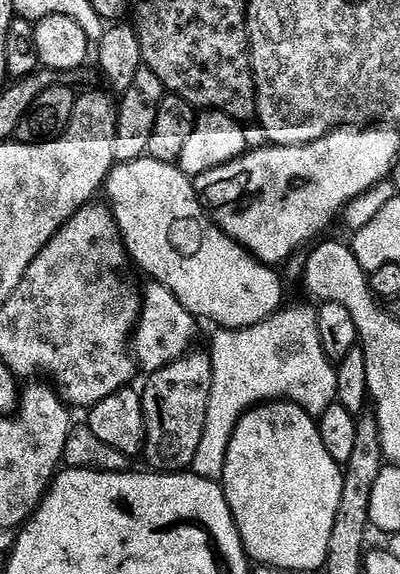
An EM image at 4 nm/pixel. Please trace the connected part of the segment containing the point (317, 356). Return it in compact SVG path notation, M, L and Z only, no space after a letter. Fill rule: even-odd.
M285 306L266 321L253 327L239 329L220 329L212 339L210 354L212 357L212 384L210 401L206 409L206 425L198 451L194 453L191 474L201 475L204 479L219 480L224 474L224 454L228 451L228 441L236 422L245 410L271 401L297 403L306 413L318 417L331 403L337 402L336 367L337 364L328 358L323 349L322 337L319 335L317 308Z

